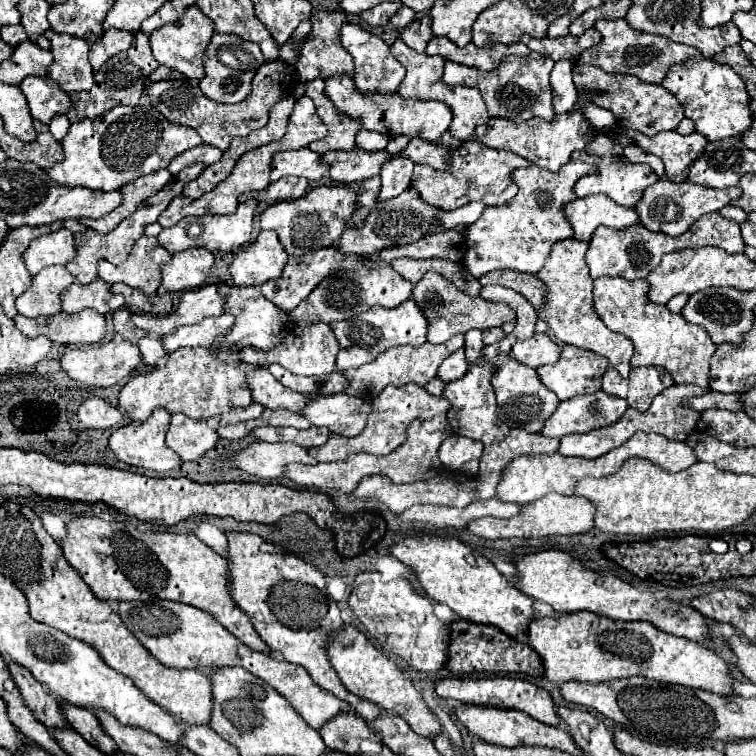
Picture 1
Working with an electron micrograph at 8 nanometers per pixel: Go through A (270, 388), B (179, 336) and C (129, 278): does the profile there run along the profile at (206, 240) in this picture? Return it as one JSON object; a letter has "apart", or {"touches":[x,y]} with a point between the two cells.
{"A":"apart","B":"apart","C":{"touches":[163,246]}}

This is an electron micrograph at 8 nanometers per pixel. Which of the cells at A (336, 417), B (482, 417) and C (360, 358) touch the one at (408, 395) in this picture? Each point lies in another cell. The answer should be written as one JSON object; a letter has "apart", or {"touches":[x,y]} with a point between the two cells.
{"A":{"touches":[361,430]},"B":{"touches":[448,402]},"C":"apart"}

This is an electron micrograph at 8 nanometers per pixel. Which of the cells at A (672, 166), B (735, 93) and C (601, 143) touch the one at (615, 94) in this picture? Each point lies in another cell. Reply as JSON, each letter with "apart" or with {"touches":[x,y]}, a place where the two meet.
{"A":{"touches":[642,132]},"B":{"touches":[675,97]},"C":"apart"}

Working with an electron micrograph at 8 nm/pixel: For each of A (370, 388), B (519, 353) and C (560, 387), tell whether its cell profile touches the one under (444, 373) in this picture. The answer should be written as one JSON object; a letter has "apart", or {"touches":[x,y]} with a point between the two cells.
{"A":{"touches":[446,358]},"B":"apart","C":"apart"}

